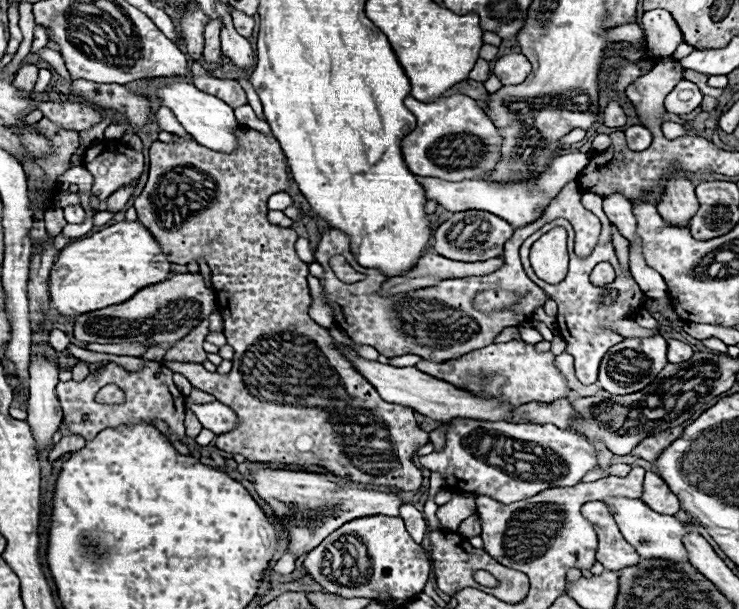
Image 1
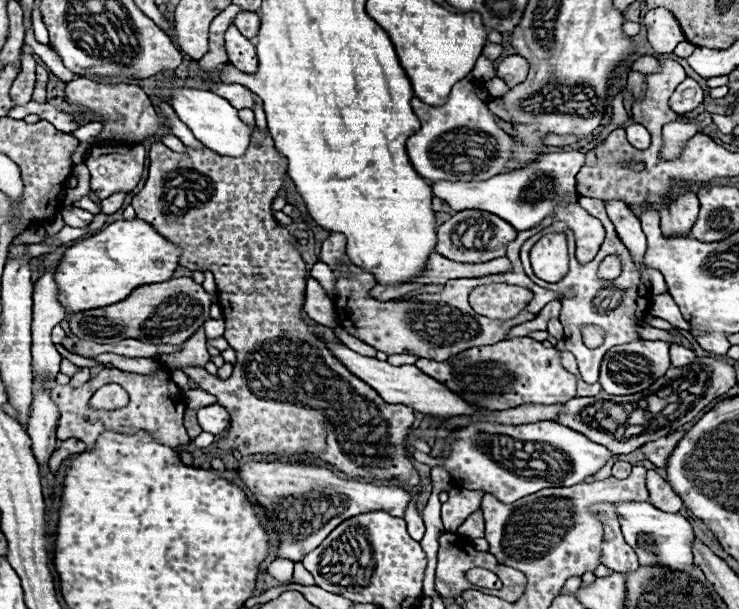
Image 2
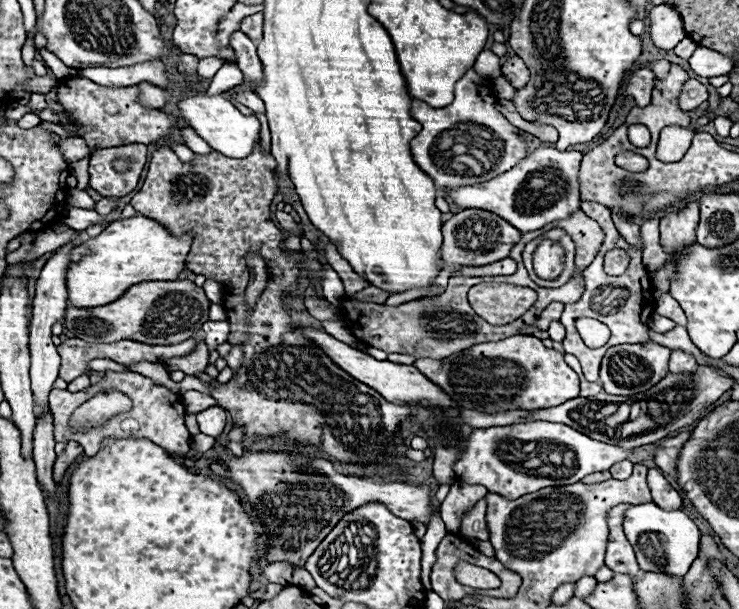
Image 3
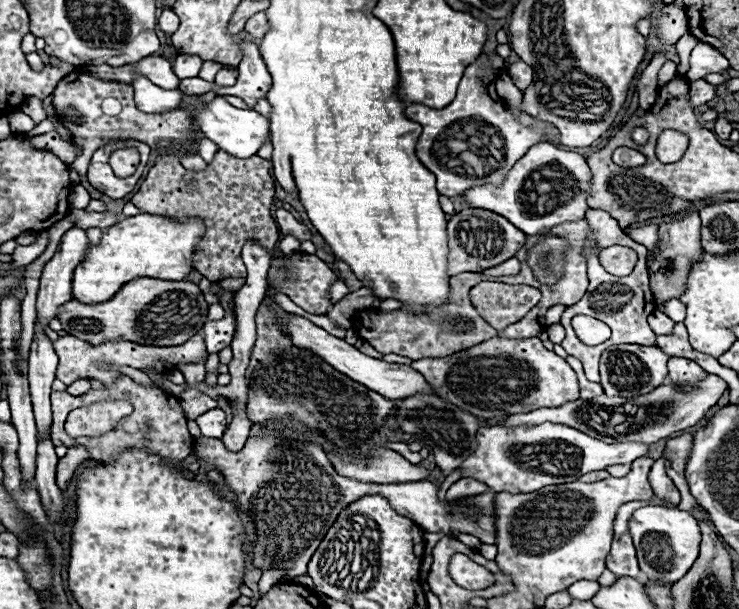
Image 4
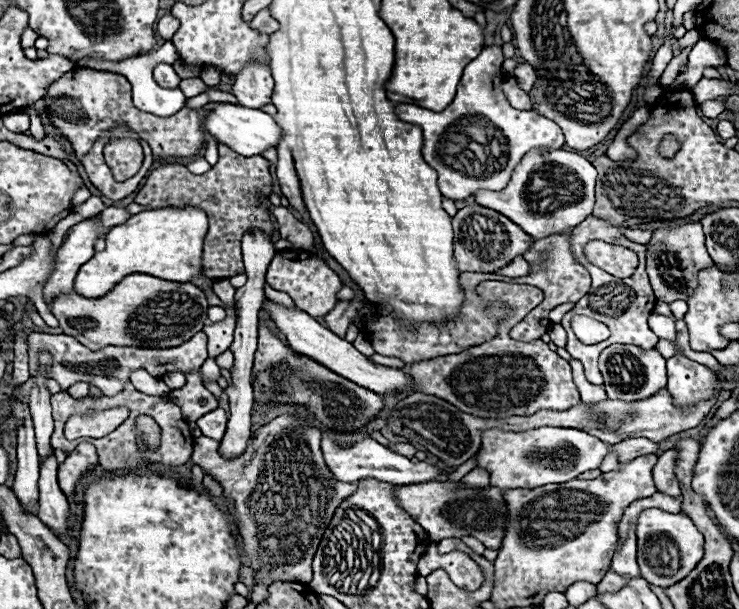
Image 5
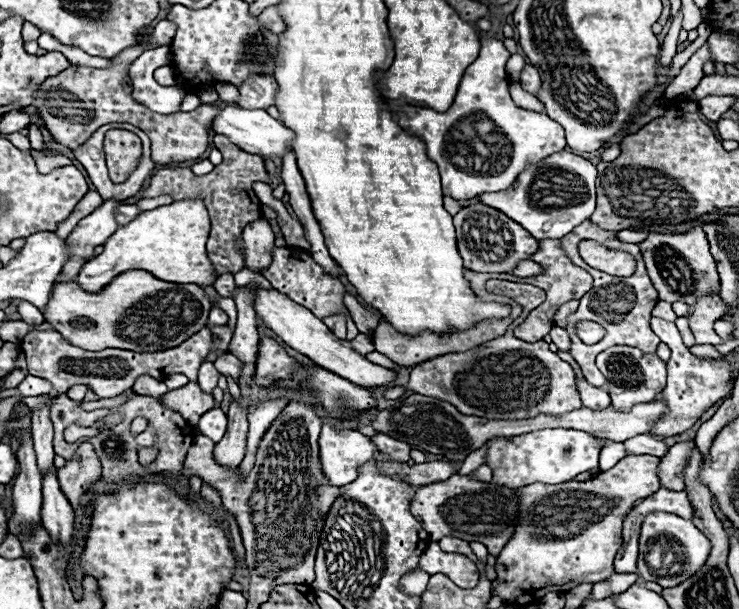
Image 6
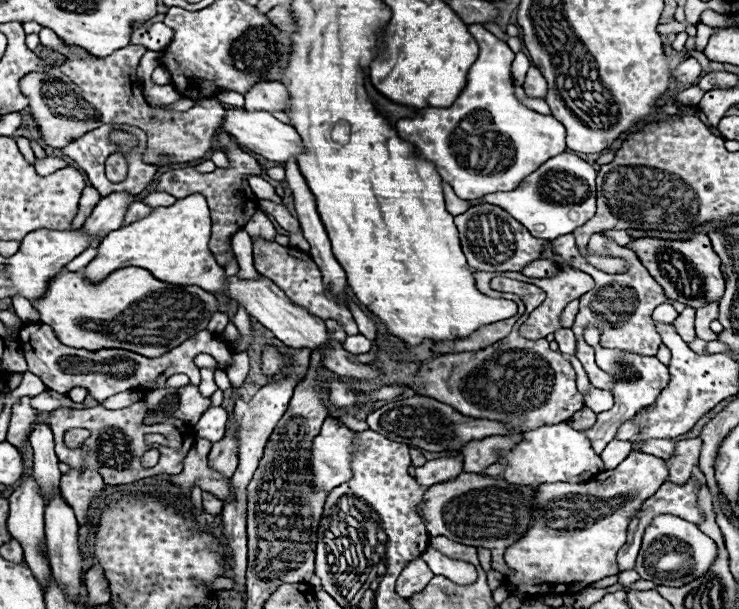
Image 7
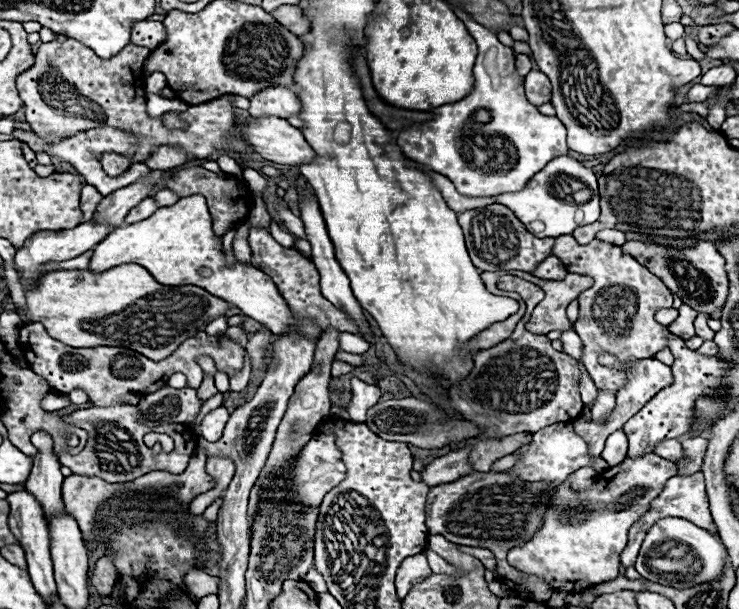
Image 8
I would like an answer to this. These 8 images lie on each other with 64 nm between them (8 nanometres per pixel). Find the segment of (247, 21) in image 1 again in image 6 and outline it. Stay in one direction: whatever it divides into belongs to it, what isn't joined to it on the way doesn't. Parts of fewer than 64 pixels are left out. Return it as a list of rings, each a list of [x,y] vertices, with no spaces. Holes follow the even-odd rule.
[[[270,6],[268,10],[264,10],[258,18],[262,18],[262,22],[266,22],[266,26],[270,26],[270,30],[274,30],[276,34],[282,34],[286,30],[286,24],[284,24],[282,16],[278,14],[276,6]]]

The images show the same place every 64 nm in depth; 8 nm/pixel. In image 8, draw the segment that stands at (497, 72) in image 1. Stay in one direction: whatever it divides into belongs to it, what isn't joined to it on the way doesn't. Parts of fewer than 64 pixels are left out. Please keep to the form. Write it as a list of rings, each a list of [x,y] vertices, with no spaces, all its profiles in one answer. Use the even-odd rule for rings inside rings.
[[[532,70],[526,76],[526,96],[528,96],[528,102],[534,106],[542,106],[542,104],[550,102],[552,84],[550,84],[548,76],[542,74],[540,70]]]

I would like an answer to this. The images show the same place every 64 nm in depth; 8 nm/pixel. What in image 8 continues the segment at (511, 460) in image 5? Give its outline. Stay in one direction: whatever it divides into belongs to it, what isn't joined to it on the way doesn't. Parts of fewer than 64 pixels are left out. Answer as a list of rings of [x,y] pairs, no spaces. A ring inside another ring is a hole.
[[[562,422],[534,432],[532,442],[528,446],[522,446],[518,450],[518,454],[520,454],[520,460],[510,472],[518,474],[522,478],[530,478],[530,482],[538,482],[538,480],[550,480],[550,482],[560,480],[560,482],[564,482],[572,472],[576,472],[582,466],[592,466],[598,473],[609,468],[607,462],[601,457],[590,458],[586,442],[574,434],[572,424],[562,424]],[[666,440],[666,442],[660,442],[654,450],[656,454],[662,454],[662,458],[670,458],[672,462],[680,462],[684,458],[684,448],[678,440]]]

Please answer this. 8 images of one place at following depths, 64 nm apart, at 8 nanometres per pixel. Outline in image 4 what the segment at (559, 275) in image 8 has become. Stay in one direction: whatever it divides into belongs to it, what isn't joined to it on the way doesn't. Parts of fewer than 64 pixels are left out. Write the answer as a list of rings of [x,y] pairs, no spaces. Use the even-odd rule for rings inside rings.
[[[510,258],[510,262],[504,262],[502,266],[494,266],[488,272],[484,272],[486,276],[516,276],[520,272],[522,264],[518,258]]]

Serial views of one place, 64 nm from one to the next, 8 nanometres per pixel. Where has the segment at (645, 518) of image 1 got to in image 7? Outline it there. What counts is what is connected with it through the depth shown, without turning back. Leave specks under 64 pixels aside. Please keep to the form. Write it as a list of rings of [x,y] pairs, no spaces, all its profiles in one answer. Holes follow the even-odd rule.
[[[660,514],[658,518],[652,520],[652,524],[650,524],[650,526],[646,528],[646,532],[644,532],[642,548],[640,548],[640,554],[638,554],[638,560],[636,560],[636,572],[640,574],[640,578],[652,580],[654,584],[662,584],[662,586],[684,586],[684,584],[688,584],[688,582],[704,576],[704,574],[710,570],[710,566],[714,564],[716,556],[718,556],[718,546],[716,546],[716,542],[714,542],[712,538],[708,538],[696,524],[692,524],[692,522],[688,522],[688,520],[682,520],[682,518],[678,518],[678,516],[672,516],[672,514]],[[664,538],[670,538],[670,540],[676,540],[676,542],[684,542],[684,544],[688,546],[688,552],[692,554],[692,572],[690,572],[688,576],[678,578],[678,580],[668,580],[668,578],[660,578],[660,576],[658,576],[658,572],[656,572],[656,568],[652,566],[652,562],[650,562],[648,556],[650,556],[650,552],[654,552],[654,544],[656,544],[656,542],[662,542]]]

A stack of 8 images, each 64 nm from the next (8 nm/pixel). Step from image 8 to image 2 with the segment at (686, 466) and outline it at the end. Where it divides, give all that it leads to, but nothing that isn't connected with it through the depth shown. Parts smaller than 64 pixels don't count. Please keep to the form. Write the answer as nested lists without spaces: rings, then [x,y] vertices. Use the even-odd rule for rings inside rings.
[[[648,470],[646,486],[648,486],[648,492],[650,492],[650,500],[648,502],[654,502],[654,506],[658,506],[658,510],[680,510],[684,506],[682,498],[654,470]]]

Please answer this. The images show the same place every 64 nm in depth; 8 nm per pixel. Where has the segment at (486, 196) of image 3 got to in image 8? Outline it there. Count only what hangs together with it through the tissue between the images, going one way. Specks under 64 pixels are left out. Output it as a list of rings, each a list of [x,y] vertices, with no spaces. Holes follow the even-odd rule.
[[[558,156],[554,158],[552,162],[548,162],[544,166],[542,172],[538,172],[528,184],[524,190],[520,192],[510,192],[510,194],[500,194],[500,196],[494,196],[498,204],[504,204],[508,206],[520,222],[524,222],[524,226],[538,238],[558,238],[558,236],[564,236],[564,234],[572,234],[578,226],[586,226],[586,224],[592,224],[598,220],[600,216],[600,206],[598,206],[598,184],[596,184],[596,176],[590,168],[584,168],[578,160],[570,158],[570,156]],[[572,180],[578,180],[578,182],[584,182],[590,190],[592,190],[592,198],[584,204],[576,204],[576,202],[570,202],[566,200],[562,194],[558,194],[556,188],[562,190],[568,190],[568,182]],[[532,222],[540,222],[542,226],[532,226]]]

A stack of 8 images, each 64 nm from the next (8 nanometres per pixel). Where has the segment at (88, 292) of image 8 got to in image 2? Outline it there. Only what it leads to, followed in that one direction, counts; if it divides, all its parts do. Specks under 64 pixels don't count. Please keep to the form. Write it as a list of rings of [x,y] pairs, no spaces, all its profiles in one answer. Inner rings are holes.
[[[182,276],[166,282],[138,286],[122,302],[104,308],[70,312],[68,324],[72,334],[86,342],[110,344],[134,338],[150,344],[182,344],[210,318],[210,306],[212,306],[210,294],[206,294],[206,290],[192,278]],[[102,318],[110,322],[102,322]]]

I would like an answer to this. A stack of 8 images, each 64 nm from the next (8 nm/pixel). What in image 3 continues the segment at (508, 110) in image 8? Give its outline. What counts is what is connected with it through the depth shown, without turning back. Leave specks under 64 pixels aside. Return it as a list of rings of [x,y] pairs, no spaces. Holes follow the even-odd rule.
[[[470,68],[456,84],[456,98],[446,108],[432,108],[426,102],[412,100],[410,114],[422,124],[422,132],[414,138],[412,154],[418,166],[434,178],[440,190],[454,190],[458,186],[470,186],[488,182],[512,166],[516,166],[528,150],[528,134],[512,126],[498,110],[498,98],[494,96],[492,82]],[[472,162],[482,168],[480,174],[470,174]],[[468,164],[468,166],[466,166]]]

